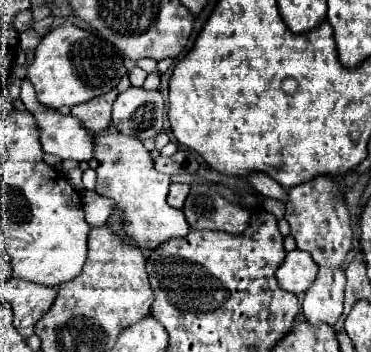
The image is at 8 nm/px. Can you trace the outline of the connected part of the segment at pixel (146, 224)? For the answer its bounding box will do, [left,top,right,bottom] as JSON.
[94,132,190,250]

